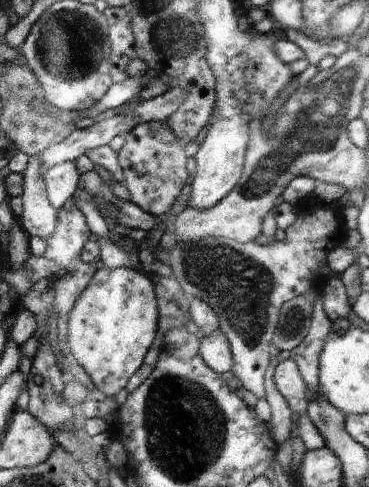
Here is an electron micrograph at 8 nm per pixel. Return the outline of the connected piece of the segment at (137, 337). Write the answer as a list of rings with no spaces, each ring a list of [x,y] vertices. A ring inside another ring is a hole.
[[[99,266],[68,314],[65,348],[89,376],[94,388],[116,396],[142,366],[158,328],[158,303],[150,280],[136,269]]]

